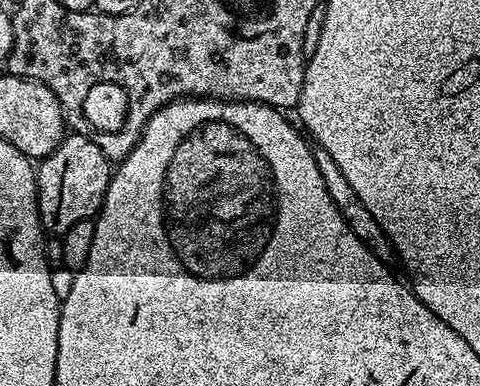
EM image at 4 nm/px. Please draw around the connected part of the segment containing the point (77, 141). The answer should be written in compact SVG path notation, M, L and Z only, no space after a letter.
M68 133L63 143L37 166L35 183L39 193L39 219L44 231L51 236L61 236L73 228L73 224L86 218L94 219L103 208L112 173L112 163L93 140Z

